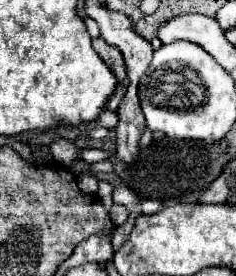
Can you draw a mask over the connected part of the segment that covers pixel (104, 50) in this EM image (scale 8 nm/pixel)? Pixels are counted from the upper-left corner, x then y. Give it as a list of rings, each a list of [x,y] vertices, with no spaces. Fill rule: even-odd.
[[[103,38],[93,40],[93,48],[103,58],[103,62],[113,70],[113,74],[117,76],[117,80],[123,82],[127,78],[127,72],[125,72],[125,62],[123,62],[121,52],[115,46],[109,46]]]

